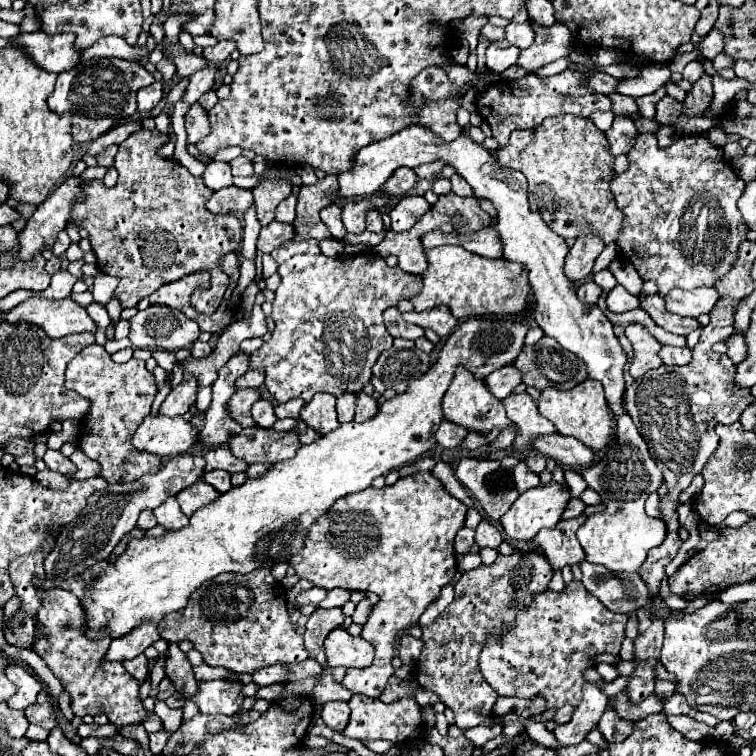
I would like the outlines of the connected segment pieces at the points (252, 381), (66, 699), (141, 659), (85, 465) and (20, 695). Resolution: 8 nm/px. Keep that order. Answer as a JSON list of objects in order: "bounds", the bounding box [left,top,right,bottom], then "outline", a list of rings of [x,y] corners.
[{"bounds":[237,369,265,389],"outline":[[[249,369],[243,377],[237,379],[237,389],[243,389],[243,387],[261,387],[265,381],[265,375],[263,375],[263,369]]]},{"bounds":[58,691,74,721],"outline":[[[63,691],[61,697],[58,699],[58,707],[62,713],[62,715],[68,720],[71,721],[74,718],[74,713],[71,709],[71,698],[66,691]]]},{"bounds":[123,655,149,681],"outline":[[[137,655],[135,659],[123,661],[123,667],[125,667],[135,679],[143,681],[143,679],[147,677],[147,673],[149,673],[149,659],[147,659],[145,655]]]},{"bounds":[69,441,101,479],"outline":[[[73,441],[73,443],[75,443],[75,451],[73,451],[73,455],[71,455],[69,459],[77,465],[77,473],[75,473],[75,475],[69,475],[69,477],[73,477],[73,479],[89,479],[89,477],[99,475],[101,465],[99,465],[97,461],[89,459],[89,457],[81,451],[81,447],[79,447],[77,441]]]},{"bounds":[7,665,41,709],"outline":[[[9,665],[9,681],[17,687],[15,695],[7,699],[11,709],[25,709],[27,705],[35,703],[35,697],[41,691],[41,683],[29,671],[25,671],[21,665]]]}]

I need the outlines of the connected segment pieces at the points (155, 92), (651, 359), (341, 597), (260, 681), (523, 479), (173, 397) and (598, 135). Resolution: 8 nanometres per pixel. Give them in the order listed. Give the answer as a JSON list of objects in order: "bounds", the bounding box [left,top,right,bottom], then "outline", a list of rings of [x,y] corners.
[{"bounds":[137,81,161,111],"outline":[[[153,81],[145,89],[137,91],[137,109],[139,111],[151,111],[161,101],[161,83]]]},{"bounds":[625,325,661,377],"outline":[[[629,325],[625,329],[625,335],[627,339],[631,341],[633,345],[633,353],[635,353],[635,359],[631,363],[631,377],[643,377],[649,369],[655,369],[661,365],[661,359],[659,359],[659,349],[661,349],[661,343],[647,331],[643,329],[641,325]]]},{"bounds":[319,589,349,609],"outline":[[[333,589],[327,593],[327,597],[323,599],[323,603],[319,603],[319,607],[331,609],[331,607],[343,607],[349,601],[349,591],[347,589]]]},{"bounds":[253,663,287,687],"outline":[[[275,663],[275,665],[263,667],[257,673],[253,673],[253,683],[257,683],[259,687],[273,685],[283,679],[287,679],[287,665],[283,665],[283,663]]]},{"bounds":[513,461,539,493],"outline":[[[521,461],[515,469],[513,469],[513,481],[515,481],[515,487],[519,493],[525,493],[527,489],[533,489],[533,487],[539,487],[539,475],[531,473],[525,463]]]},{"bounds":[159,379,197,417],"outline":[[[189,379],[181,385],[177,385],[169,395],[167,399],[163,401],[159,413],[165,415],[165,417],[177,417],[177,415],[183,415],[189,411],[189,407],[195,403],[195,395],[197,395],[197,381],[195,379]]]},{"bounds":[495,115,623,245],"outline":[[[561,115],[545,119],[539,127],[513,131],[505,147],[495,151],[497,161],[513,167],[527,177],[529,207],[543,215],[543,221],[561,237],[599,235],[605,245],[615,243],[623,213],[611,195],[611,179],[615,177],[615,155],[607,151],[603,131],[591,119]]]}]

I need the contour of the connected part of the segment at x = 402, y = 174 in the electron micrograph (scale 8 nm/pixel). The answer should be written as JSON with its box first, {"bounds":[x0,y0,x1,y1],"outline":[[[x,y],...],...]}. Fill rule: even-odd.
{"bounds":[381,167,417,197],"outline":[[[399,167],[399,171],[395,171],[395,175],[387,179],[387,183],[383,183],[381,193],[391,195],[391,197],[403,197],[415,187],[415,183],[417,183],[415,171],[409,167]]]}

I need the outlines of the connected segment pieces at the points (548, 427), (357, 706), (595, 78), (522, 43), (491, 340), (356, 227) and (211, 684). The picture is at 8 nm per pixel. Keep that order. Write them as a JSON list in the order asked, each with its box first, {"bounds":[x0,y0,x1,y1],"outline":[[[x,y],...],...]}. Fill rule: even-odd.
[{"bounds":[503,393,555,453],"outline":[[[523,393],[523,395],[509,395],[503,399],[503,405],[507,409],[507,417],[517,425],[517,437],[513,441],[513,449],[517,453],[531,453],[533,451],[533,441],[539,435],[553,435],[555,427],[539,415],[537,405],[533,399]]]},{"bounds":[341,695,423,743],"outline":[[[353,695],[351,697],[351,719],[347,727],[341,731],[341,735],[359,739],[359,741],[371,741],[371,739],[389,739],[393,743],[411,743],[423,737],[423,723],[419,705],[413,697],[403,697],[391,705],[383,703],[381,699],[367,699],[365,695]]]},{"bounds":[589,73,623,95],"outline":[[[591,73],[589,87],[595,89],[595,91],[599,91],[599,93],[611,95],[611,93],[617,91],[617,87],[619,87],[621,81],[623,81],[623,79],[615,79],[615,77],[607,75],[607,73]]]},{"bounds":[505,21,535,49],"outline":[[[511,21],[507,27],[505,27],[505,39],[511,43],[511,45],[515,45],[515,47],[519,47],[519,49],[527,49],[533,41],[535,41],[535,31],[533,31],[533,25],[529,23],[529,21],[525,21],[525,23],[515,23],[515,21]]]},{"bounds":[81,319,527,637],"outline":[[[469,319],[461,323],[443,345],[431,369],[415,379],[409,389],[379,407],[379,413],[363,423],[349,421],[319,441],[301,445],[295,457],[275,463],[265,475],[231,487],[213,503],[197,509],[185,529],[167,531],[161,537],[131,539],[127,551],[107,571],[87,585],[81,601],[87,613],[87,635],[95,637],[107,627],[111,637],[123,637],[145,619],[161,621],[167,613],[187,605],[189,595],[207,579],[221,573],[249,573],[259,567],[275,567],[303,549],[307,529],[333,503],[353,491],[363,491],[379,475],[415,461],[435,445],[435,427],[443,421],[441,401],[455,375],[455,367],[467,367],[477,379],[509,365],[523,349],[527,325],[505,319]]]},{"bounds":[343,199,377,233],"outline":[[[357,199],[357,201],[347,201],[343,207],[343,225],[349,233],[363,233],[365,231],[365,217],[367,211],[377,209],[375,203],[367,199]]]},{"bounds":[191,679,245,715],"outline":[[[225,679],[203,681],[199,683],[197,693],[191,697],[191,701],[195,701],[199,711],[207,715],[235,715],[245,701],[245,695],[241,691],[243,683],[229,683]]]}]

